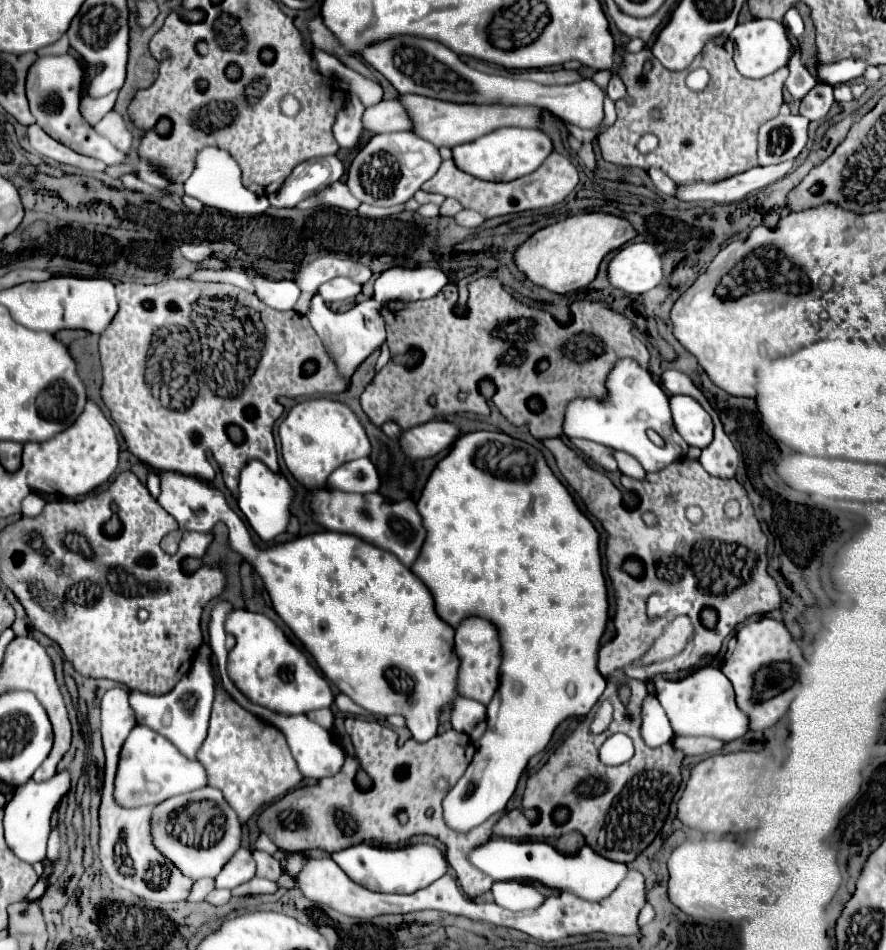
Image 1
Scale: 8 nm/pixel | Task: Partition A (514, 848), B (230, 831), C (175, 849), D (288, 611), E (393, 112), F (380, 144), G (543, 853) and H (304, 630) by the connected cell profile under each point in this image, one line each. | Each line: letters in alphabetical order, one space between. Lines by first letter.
A G
B C
D H
E
F

